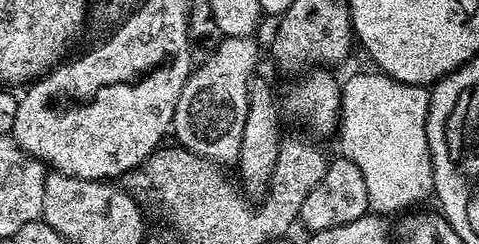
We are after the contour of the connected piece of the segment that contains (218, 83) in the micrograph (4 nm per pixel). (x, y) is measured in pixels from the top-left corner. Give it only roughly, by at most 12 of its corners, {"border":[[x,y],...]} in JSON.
{"border":[[223,37],[193,67],[170,129],[221,166],[240,159],[260,48]]}

